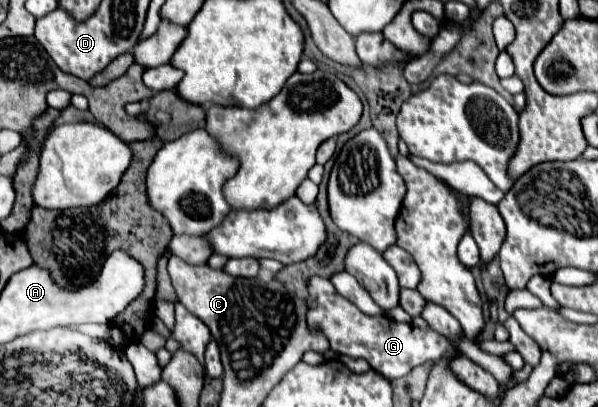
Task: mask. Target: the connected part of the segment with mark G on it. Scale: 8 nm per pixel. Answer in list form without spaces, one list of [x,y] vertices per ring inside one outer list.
[[[312,277],[308,283],[308,325],[312,329],[320,329],[328,337],[334,353],[364,359],[374,371],[382,373],[390,381],[408,375],[414,367],[426,361],[442,359],[450,347],[448,339],[432,329],[396,323],[386,315],[364,315],[348,299],[344,299],[328,279],[322,277]]]

